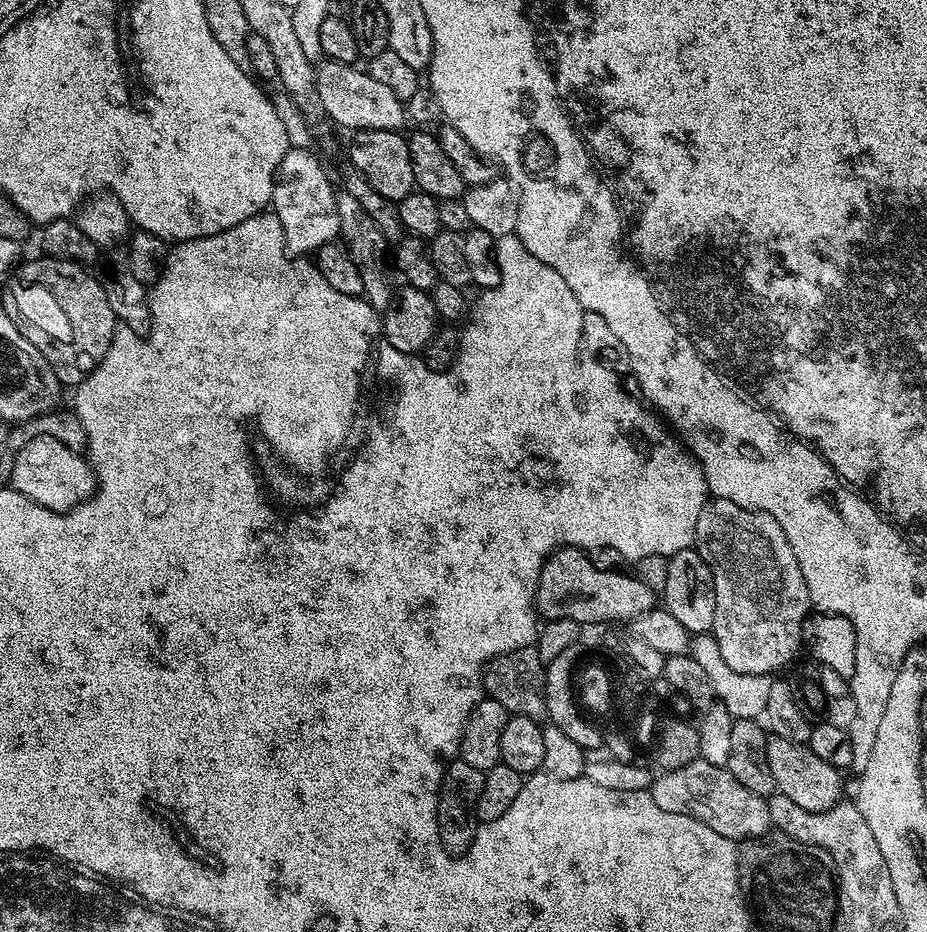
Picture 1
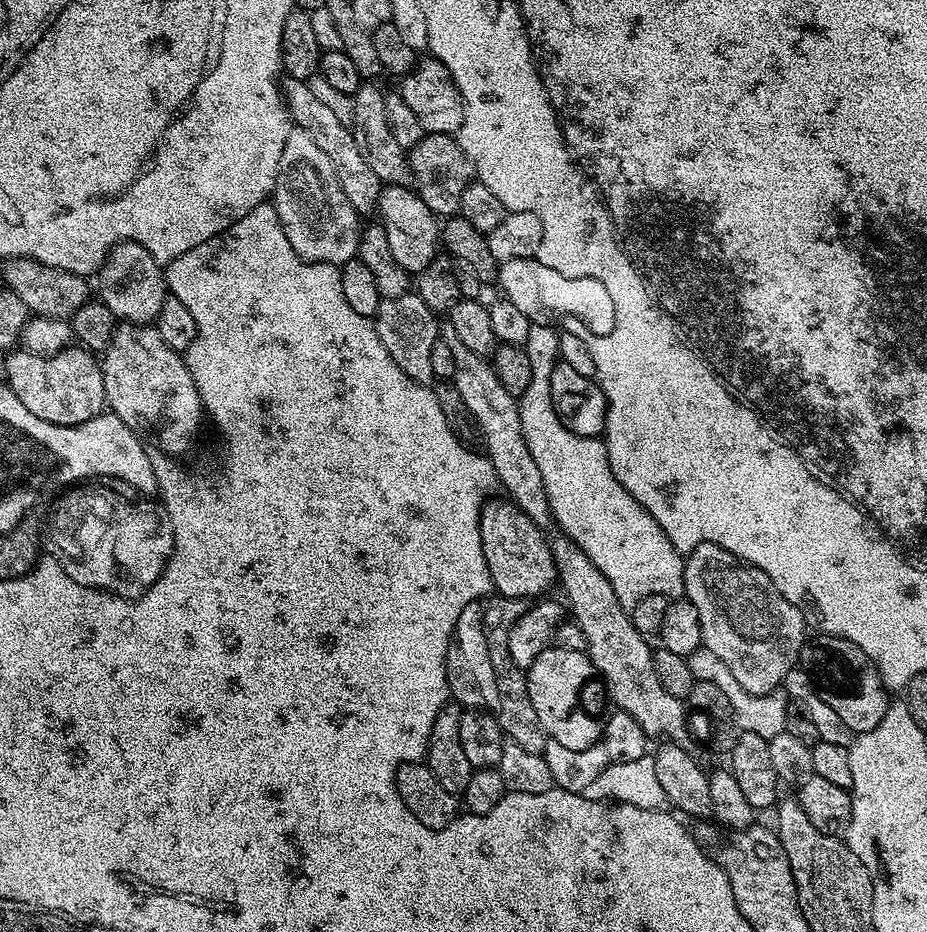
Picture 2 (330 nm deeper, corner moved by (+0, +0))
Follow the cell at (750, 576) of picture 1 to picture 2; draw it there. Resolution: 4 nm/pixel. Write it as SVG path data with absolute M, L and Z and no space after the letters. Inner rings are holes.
M700 544L686 556L684 596L698 610L703 647L718 654L750 694L777 691L786 674L797 667L806 643L805 618L753 564L745 564L717 544Z

